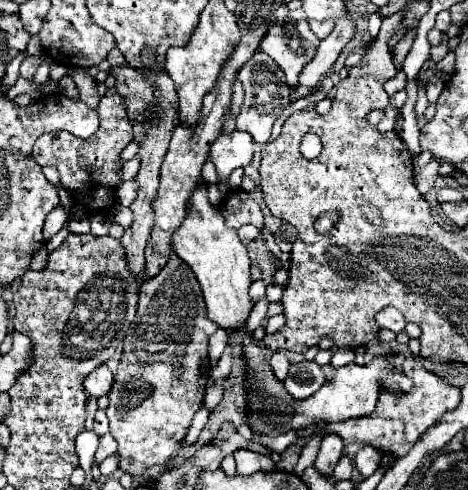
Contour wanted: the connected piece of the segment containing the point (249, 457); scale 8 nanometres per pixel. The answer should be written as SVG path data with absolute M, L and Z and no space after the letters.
M240 448L234 452L234 460L236 460L236 468L238 474L254 474L254 472L270 472L274 470L274 462L270 456L262 456L256 452L250 452L246 448Z

